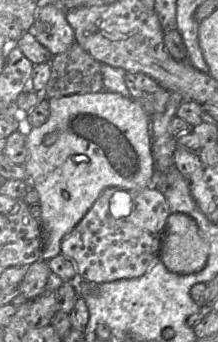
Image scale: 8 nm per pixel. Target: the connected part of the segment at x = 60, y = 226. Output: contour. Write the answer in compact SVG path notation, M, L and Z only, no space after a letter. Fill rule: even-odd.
M105 89L96 93L76 93L60 97L45 98L49 103L49 115L46 121L34 128L26 128L27 159L23 164L28 181L39 194L41 215L39 220L43 230L43 248L41 259L48 261L60 253L63 237L70 232L93 205L95 200L108 187L121 187L125 189L146 188L154 184L154 161L151 154L150 117L142 104L131 97L125 97L116 92Z

